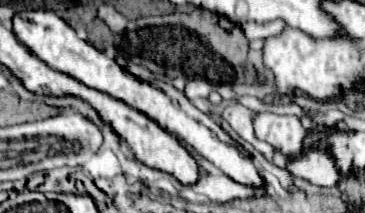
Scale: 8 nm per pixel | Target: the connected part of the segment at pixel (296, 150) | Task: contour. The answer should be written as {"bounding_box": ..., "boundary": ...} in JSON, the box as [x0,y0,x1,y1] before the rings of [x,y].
{"bounding_box":[254,113,308,159],"boundary":[[[258,113],[254,119],[256,135],[278,149],[286,159],[296,159],[304,153],[304,139],[308,131],[302,127],[296,115]]]}

